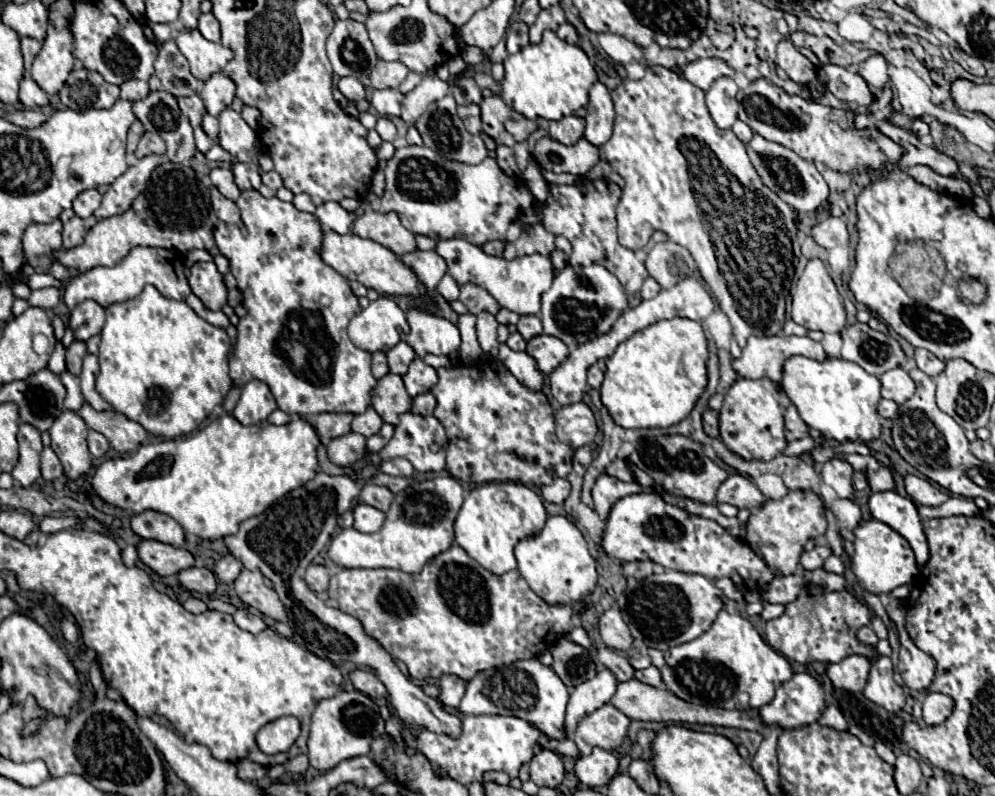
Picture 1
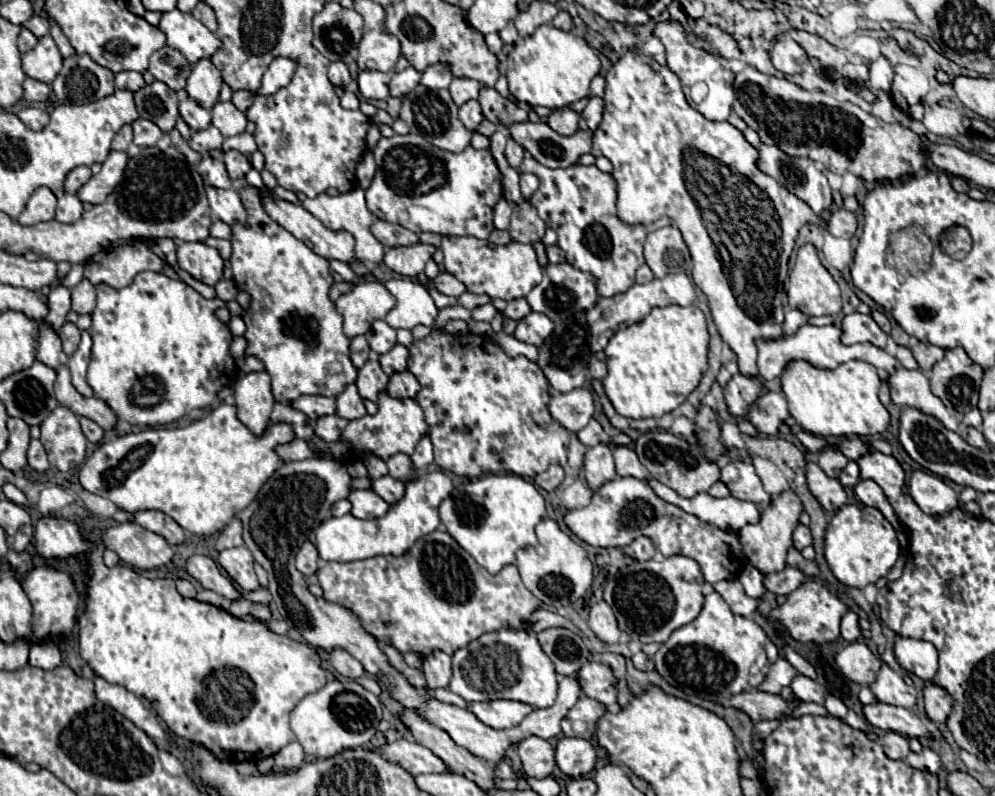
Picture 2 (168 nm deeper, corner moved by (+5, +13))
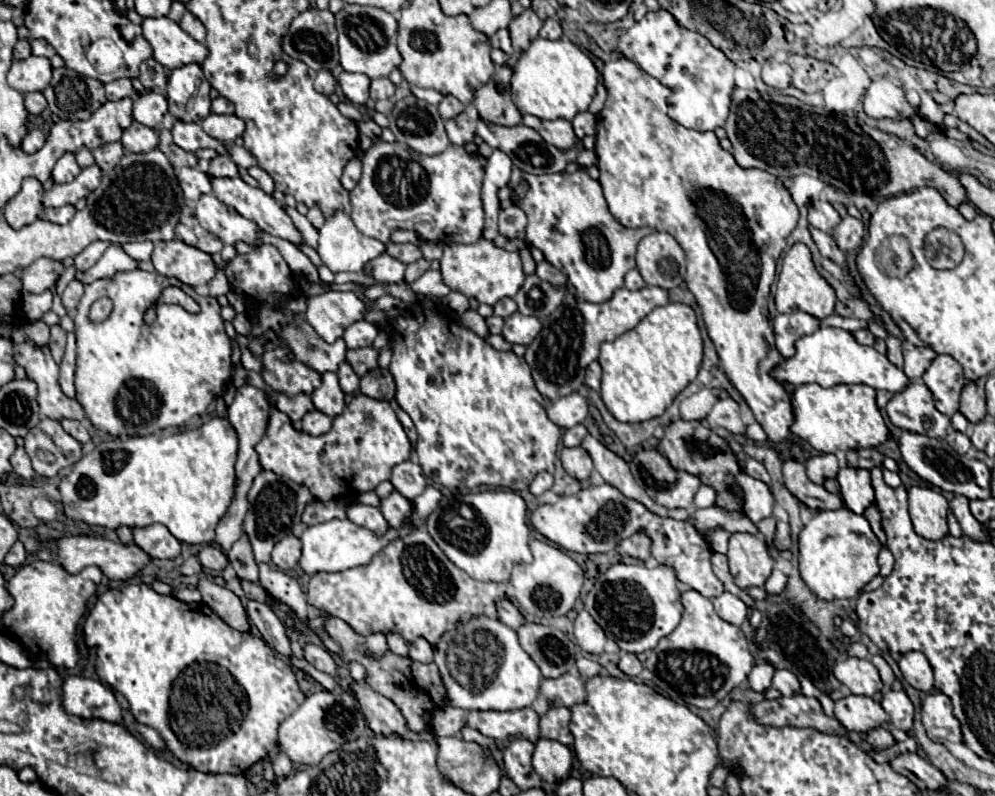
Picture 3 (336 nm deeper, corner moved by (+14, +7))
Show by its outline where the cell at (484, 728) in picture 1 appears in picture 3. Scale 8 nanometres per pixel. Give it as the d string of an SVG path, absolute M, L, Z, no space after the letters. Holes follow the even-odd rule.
M534 709L518 711L468 711L466 723L480 731L482 735L502 741L506 737L526 737L530 741L540 739L538 713Z

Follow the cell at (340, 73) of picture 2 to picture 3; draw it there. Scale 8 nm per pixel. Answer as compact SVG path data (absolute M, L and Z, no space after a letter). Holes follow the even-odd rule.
M320 69L320 71L318 71L318 77L316 77L316 81L314 81L316 91L320 91L320 93L324 93L324 95L332 95L334 89L336 89L336 85L338 85L338 81L334 79L334 75L332 75L328 69Z

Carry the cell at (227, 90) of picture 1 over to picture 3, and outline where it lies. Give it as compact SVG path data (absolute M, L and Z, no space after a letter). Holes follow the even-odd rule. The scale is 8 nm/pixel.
M190 63L174 69L166 89L168 109L182 121L200 121L210 113L210 83L200 65Z

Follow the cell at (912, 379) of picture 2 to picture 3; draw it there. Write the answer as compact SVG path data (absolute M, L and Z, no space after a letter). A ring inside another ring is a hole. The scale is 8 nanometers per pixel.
M910 381L906 389L894 393L886 405L886 413L896 427L928 437L944 439L950 429L950 417L934 407L930 389L918 381Z

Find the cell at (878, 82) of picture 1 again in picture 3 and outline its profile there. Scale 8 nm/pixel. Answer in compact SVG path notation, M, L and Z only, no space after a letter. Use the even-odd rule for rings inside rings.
M880 77L870 83L864 95L864 111L876 119L912 119L916 115L904 97L904 89L888 77Z

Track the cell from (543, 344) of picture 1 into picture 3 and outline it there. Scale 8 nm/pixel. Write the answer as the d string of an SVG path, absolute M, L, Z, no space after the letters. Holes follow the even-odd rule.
M514 313L510 315L510 319L504 321L504 331L502 337L508 343L520 343L520 345L530 345L534 341L534 337L540 333L542 325L536 317L526 317L522 313Z

